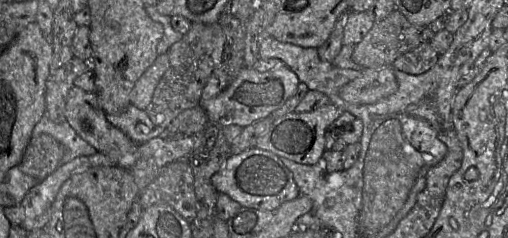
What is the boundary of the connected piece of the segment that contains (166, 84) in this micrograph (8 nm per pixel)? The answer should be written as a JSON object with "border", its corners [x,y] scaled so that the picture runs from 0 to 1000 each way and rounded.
{"border":[[[378,92],[374,126],[331,210],[333,277],[311,345],[285,458],[297,508],[329,538],[360,466],[392,445],[400,374],[417,307],[439,261],[443,151],[429,92]]]}

